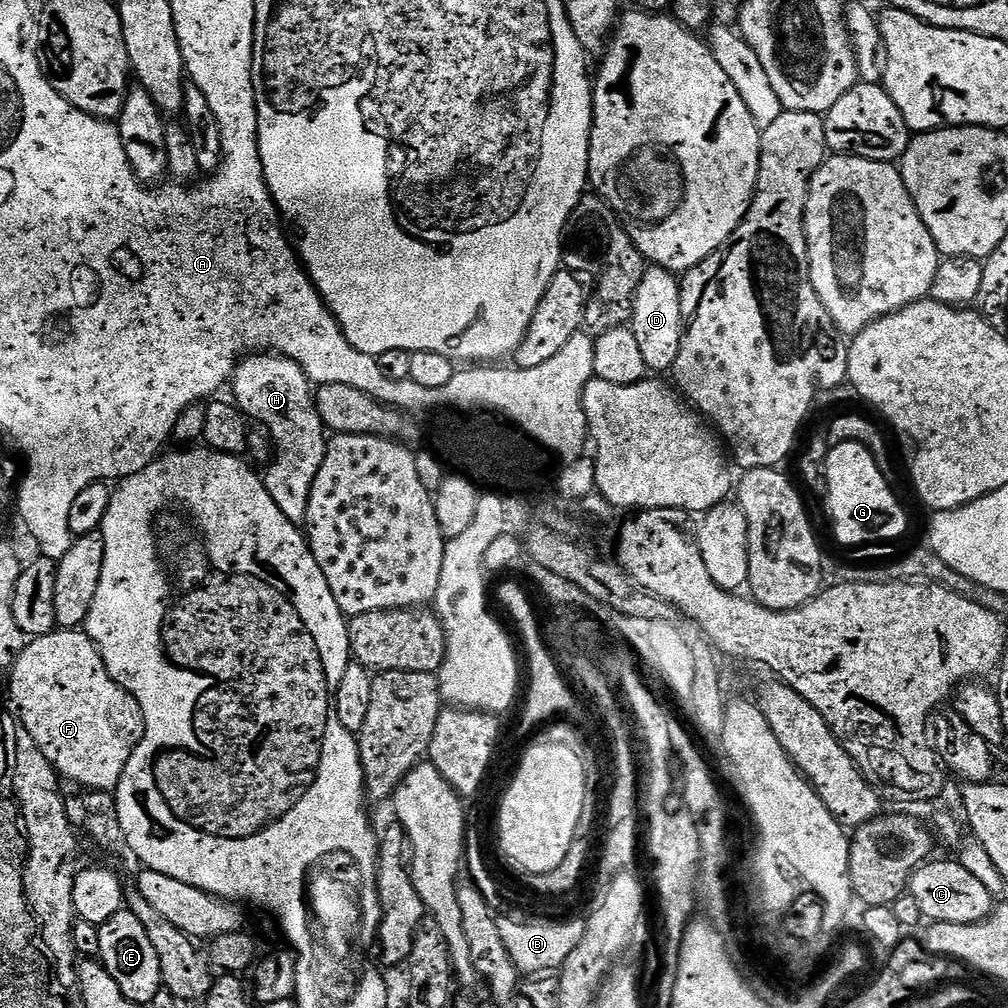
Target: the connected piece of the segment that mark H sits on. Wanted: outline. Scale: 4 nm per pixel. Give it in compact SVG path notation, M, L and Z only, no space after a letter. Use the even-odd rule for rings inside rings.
M249 354L236 365L232 373L231 399L249 421L261 424L274 455L267 465L268 473L262 479L270 498L278 510L297 526L303 525L310 502L310 490L314 490L314 478L322 470L326 458L329 437L324 420L316 409L314 385L302 369L279 354ZM276 456L276 457L275 457ZM272 464L272 465L271 465Z

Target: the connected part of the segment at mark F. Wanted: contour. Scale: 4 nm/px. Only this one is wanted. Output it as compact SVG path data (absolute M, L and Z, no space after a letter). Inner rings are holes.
M57 630L29 639L22 654L18 654L13 662L10 675L12 681L8 688L12 691L12 700L16 703L17 710L20 711L19 723L57 773L65 781L78 784L84 790L97 788L100 792L108 793L115 790L132 753L138 724L137 721L136 724L132 721L130 713L120 709L124 703L129 703L130 697L116 684L114 678L110 678L100 651L96 649L96 644L88 637L88 633L83 630Z

